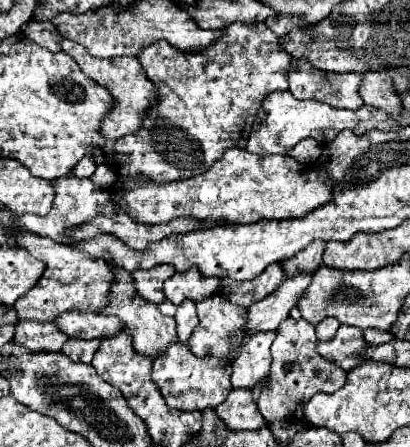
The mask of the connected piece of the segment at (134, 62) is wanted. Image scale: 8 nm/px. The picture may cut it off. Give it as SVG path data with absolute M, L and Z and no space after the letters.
M67 39L61 43L61 47L67 55L71 55L77 61L81 71L89 79L107 87L111 91L113 99L115 99L113 111L101 123L101 133L105 137L111 137L111 139L121 139L129 133L139 131L141 123L143 123L143 117L145 117L143 111L149 111L149 107L153 107L153 103L157 103L157 87L153 87L153 83L143 73L139 59L137 57L125 57L125 55L123 57L113 57L113 59L97 59L97 57L89 55L85 51L85 47L81 47L79 43L73 43L73 41L67 41Z

